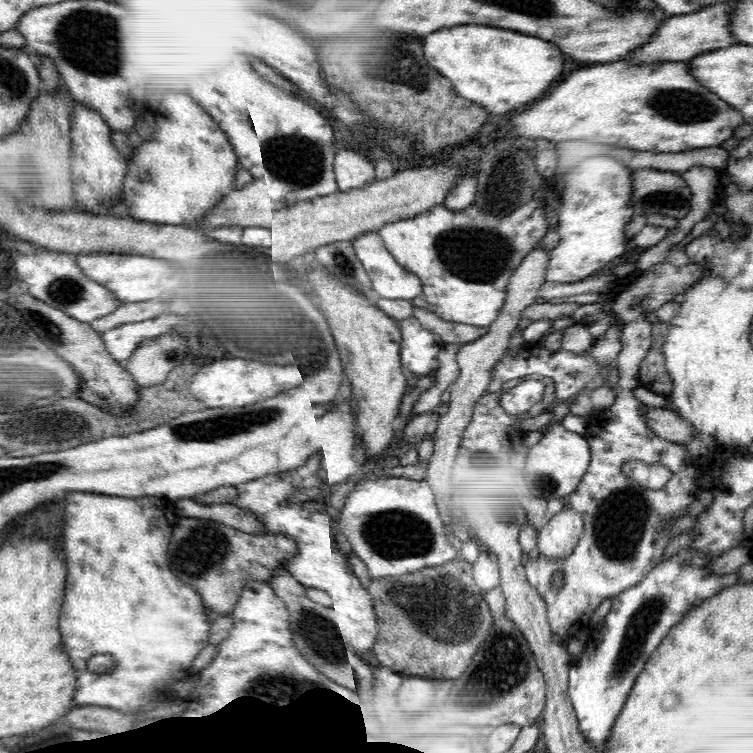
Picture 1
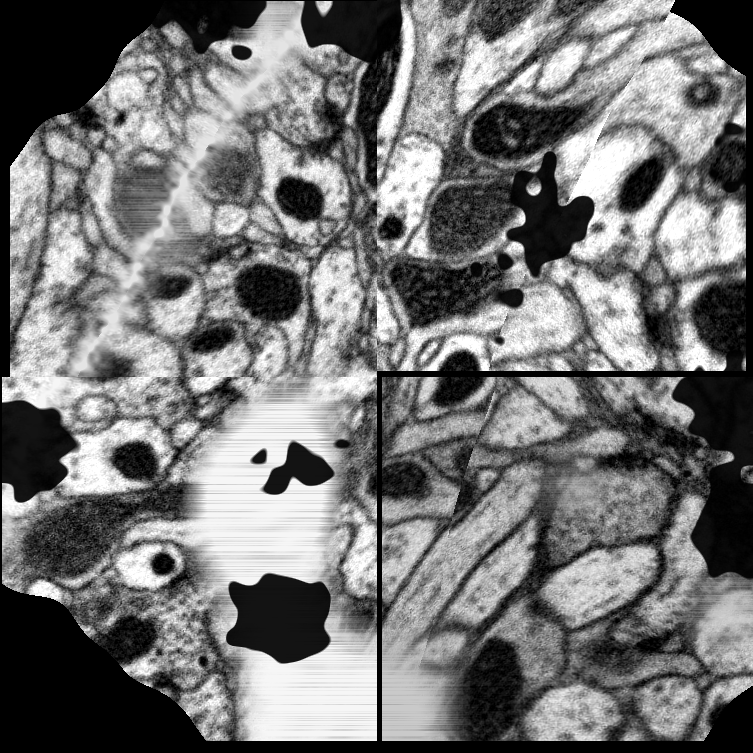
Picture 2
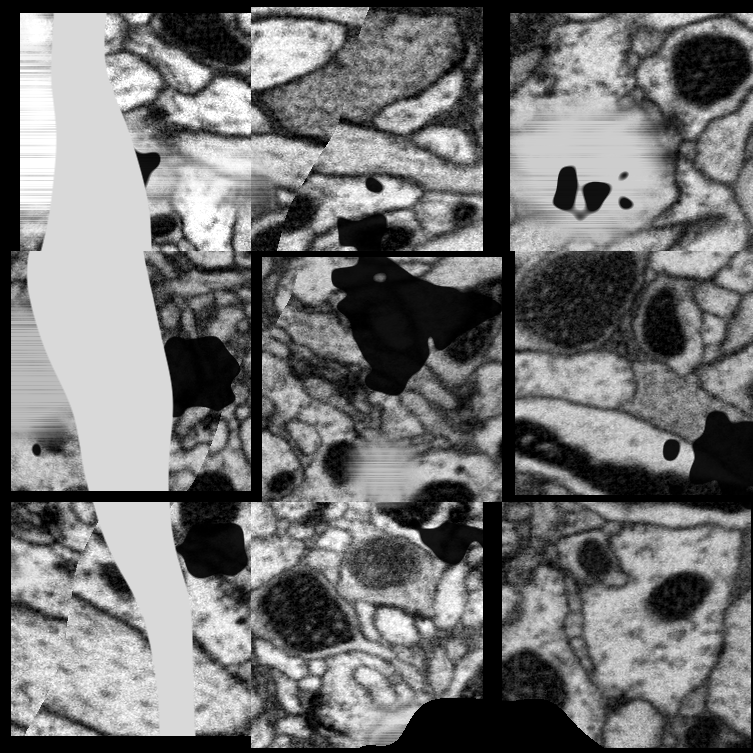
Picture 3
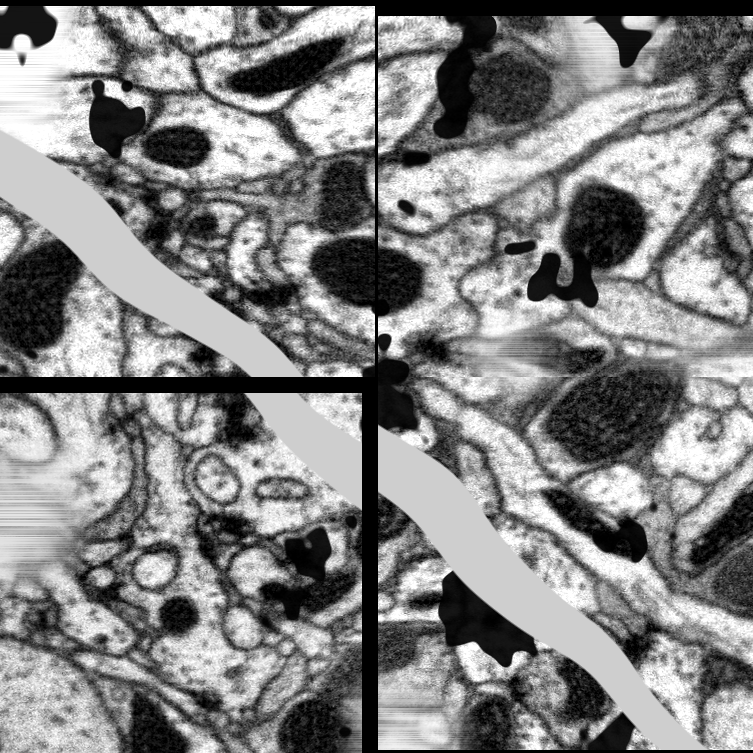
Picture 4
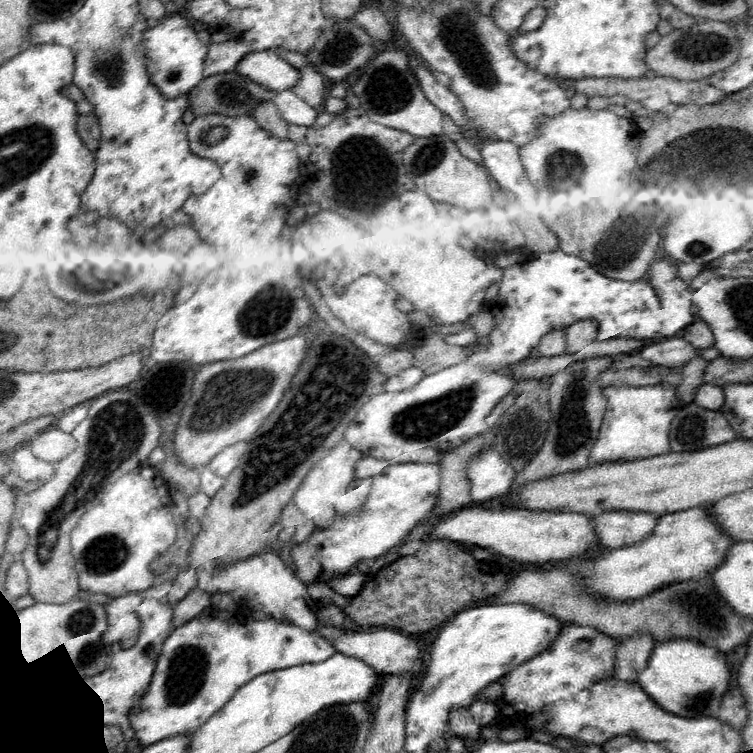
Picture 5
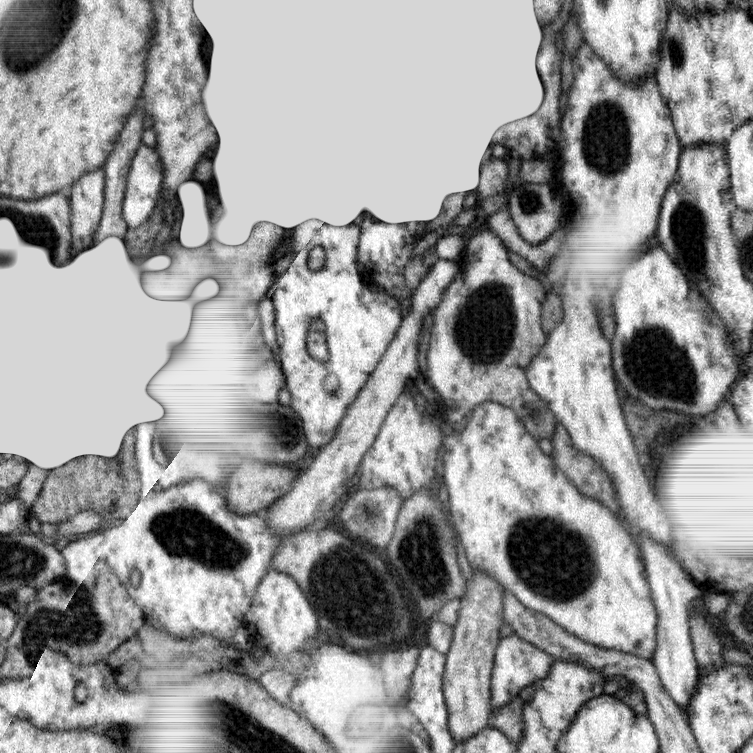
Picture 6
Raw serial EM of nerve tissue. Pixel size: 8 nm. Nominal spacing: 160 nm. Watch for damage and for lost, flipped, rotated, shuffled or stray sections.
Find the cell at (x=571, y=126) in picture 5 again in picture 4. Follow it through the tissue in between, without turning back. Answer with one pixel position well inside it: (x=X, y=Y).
(x=53, y=306)

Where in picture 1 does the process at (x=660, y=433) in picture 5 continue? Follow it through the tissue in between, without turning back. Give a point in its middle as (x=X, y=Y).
(x=593, y=213)

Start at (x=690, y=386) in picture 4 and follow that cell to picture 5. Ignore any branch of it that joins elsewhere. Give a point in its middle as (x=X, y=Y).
(x=52, y=445)

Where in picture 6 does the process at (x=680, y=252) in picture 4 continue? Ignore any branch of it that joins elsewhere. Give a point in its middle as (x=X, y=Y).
(x=518, y=664)

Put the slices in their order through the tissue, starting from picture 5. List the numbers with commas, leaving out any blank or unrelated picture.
5, 2, 3, 1, 4, 6

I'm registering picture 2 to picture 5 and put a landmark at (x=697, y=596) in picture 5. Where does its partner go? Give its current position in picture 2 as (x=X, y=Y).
(x=465, y=704)

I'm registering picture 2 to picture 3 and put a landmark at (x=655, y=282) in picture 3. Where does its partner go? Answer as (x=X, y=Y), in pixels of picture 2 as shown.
(x=526, y=154)

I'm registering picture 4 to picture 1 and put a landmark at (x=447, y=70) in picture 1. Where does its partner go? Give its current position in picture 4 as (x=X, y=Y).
(x=428, y=102)

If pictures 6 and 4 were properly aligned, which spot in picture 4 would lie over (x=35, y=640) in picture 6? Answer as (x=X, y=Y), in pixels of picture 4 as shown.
(x=560, y=727)

